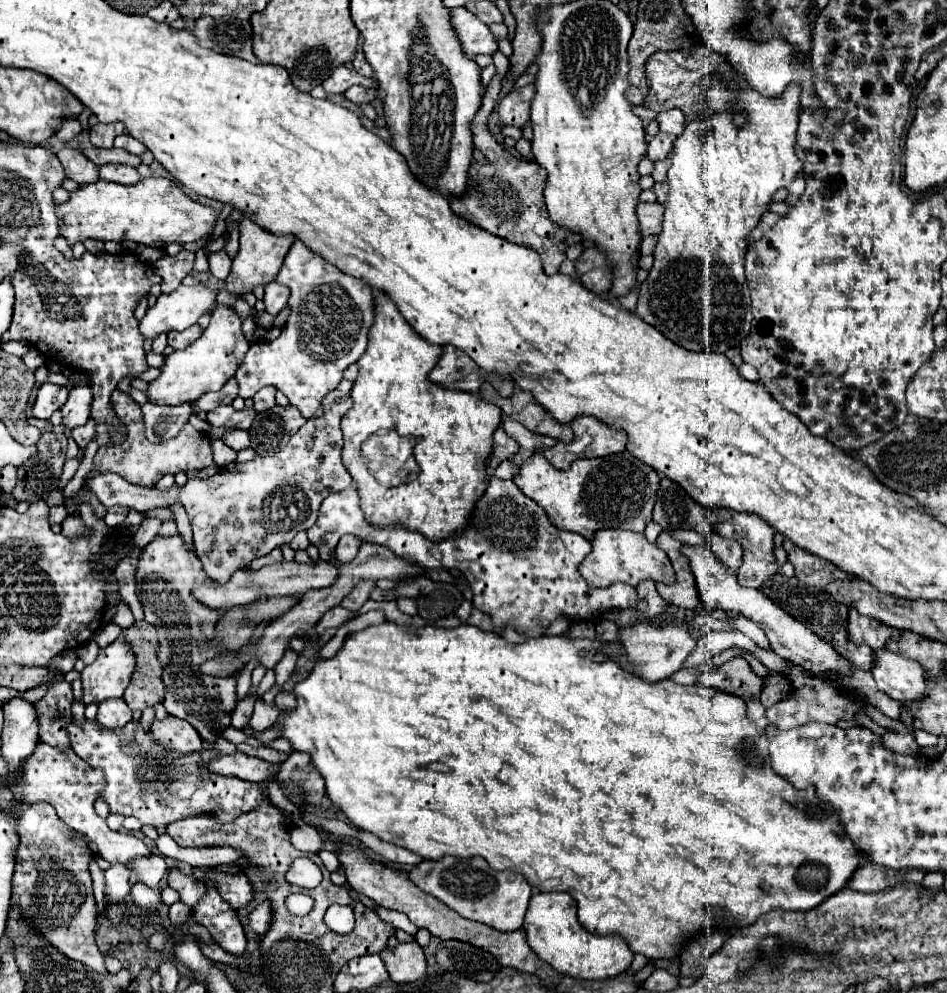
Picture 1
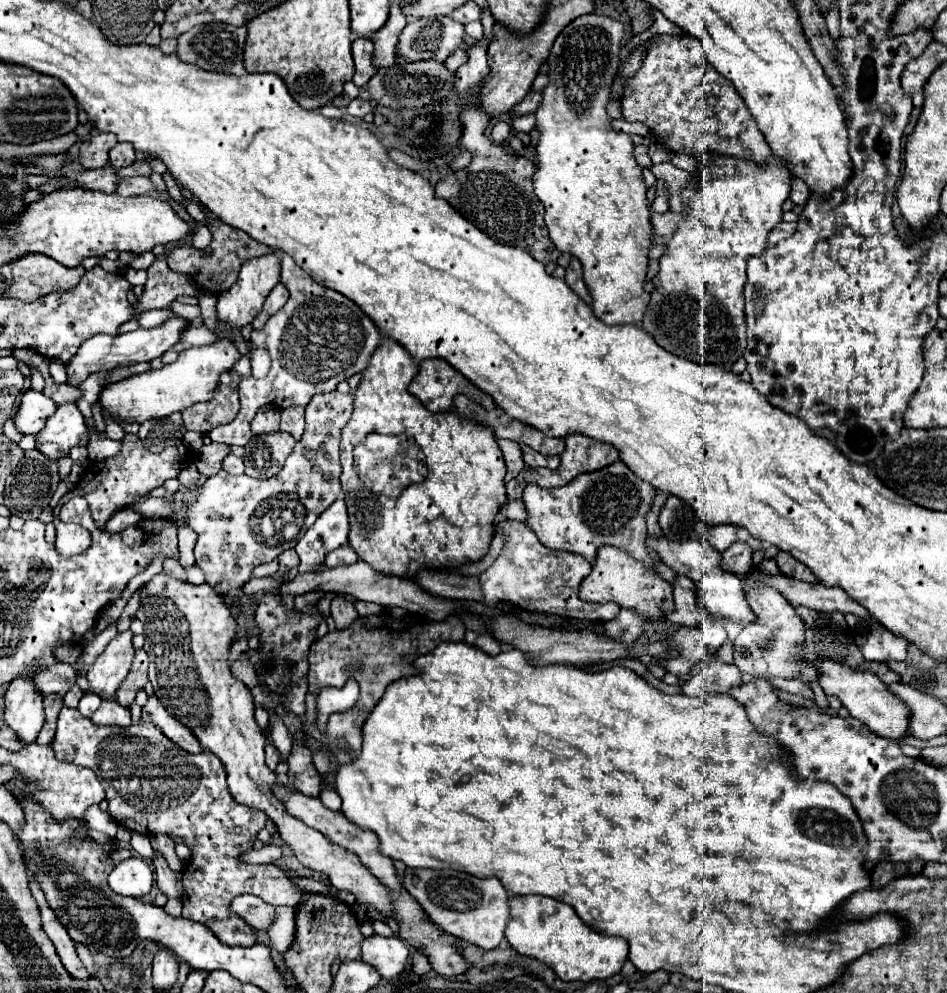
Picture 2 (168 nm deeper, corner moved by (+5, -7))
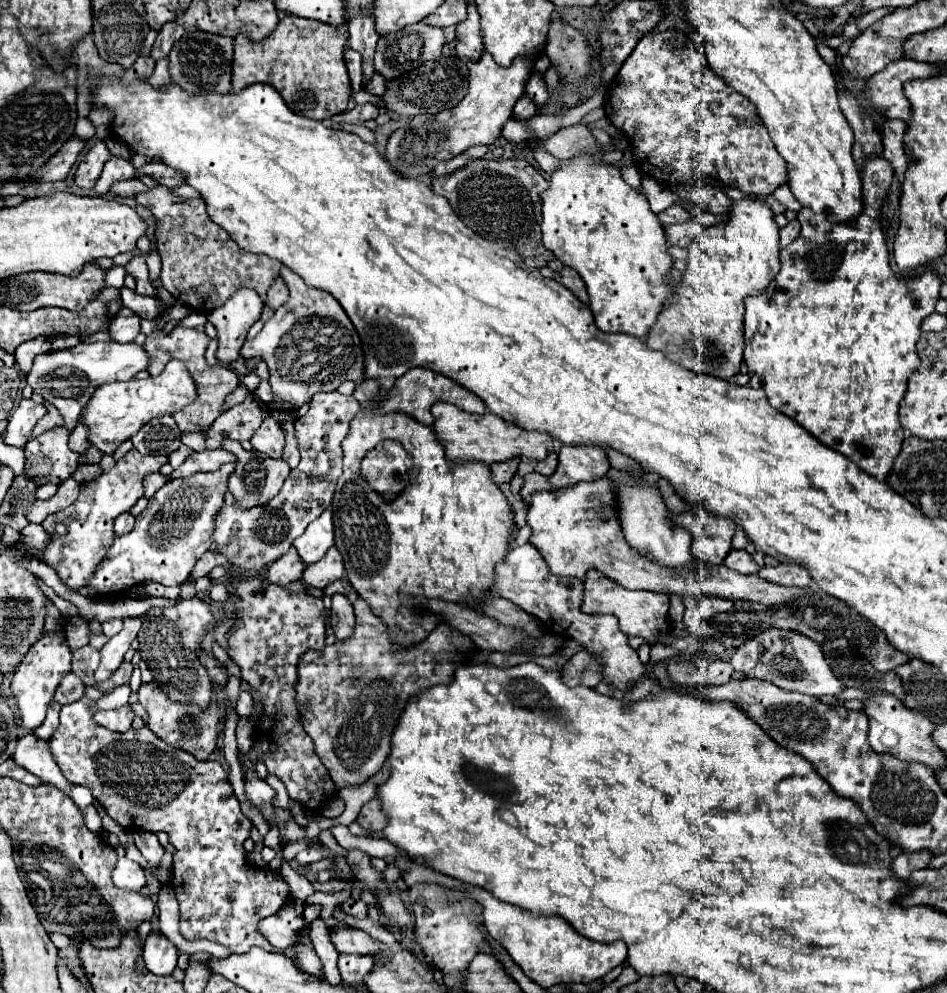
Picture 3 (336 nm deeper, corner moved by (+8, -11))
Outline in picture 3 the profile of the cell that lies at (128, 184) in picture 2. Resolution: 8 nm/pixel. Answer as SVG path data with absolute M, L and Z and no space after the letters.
M155 186L153 190L135 196L135 202L149 208L157 220L155 248L163 264L161 282L173 298L201 314L219 308L239 288L253 288L263 302L267 300L267 290L279 276L281 262L265 254L249 254L241 250L231 236L209 218L203 200L183 200L169 188Z

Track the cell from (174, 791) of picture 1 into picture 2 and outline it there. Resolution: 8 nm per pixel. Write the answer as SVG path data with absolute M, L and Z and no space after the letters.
M62 708L58 716L58 730L52 742L52 750L56 752L58 760L80 764L86 768L92 768L96 776L100 776L100 782L106 790L108 800L108 814L124 828L140 834L156 834L164 832L174 842L184 842L192 848L191 860L182 870L182 884L186 888L182 902L182 918L194 920L204 924L214 932L214 936L226 944L226 946L254 946L254 928L246 924L242 918L228 912L228 904L238 894L254 894L264 896L264 902L268 904L284 904L284 906L296 906L300 894L292 888L292 882L278 866L268 864L242 864L238 862L238 856L244 850L252 848L252 840L256 834L264 828L268 816L262 810L248 808L244 804L236 804L232 800L232 794L228 792L226 776L224 776L224 764L220 764L218 756L212 756L212 752L202 754L188 754L186 750L172 744L160 728L148 722L138 722L126 728L118 726L96 726L88 718L84 718L78 710Z

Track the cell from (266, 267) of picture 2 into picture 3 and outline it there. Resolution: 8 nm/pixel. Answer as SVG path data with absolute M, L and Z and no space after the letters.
M237 290L221 308L207 314L207 320L217 330L217 362L227 366L241 356L241 346L249 328L259 320L263 302L255 290Z

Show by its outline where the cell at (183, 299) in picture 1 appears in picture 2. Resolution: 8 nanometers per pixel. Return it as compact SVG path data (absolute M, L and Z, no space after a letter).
M174 314L172 318L168 318L166 322L162 322L156 328L148 328L148 330L138 328L134 332L126 332L126 334L118 334L118 336L108 336L108 334L92 336L80 346L78 354L66 364L68 384L78 386L88 374L98 372L98 370L112 370L116 366L132 366L138 362L150 362L154 358L160 358L166 350L170 350L180 340L180 334L184 332L186 326L188 326L188 320Z

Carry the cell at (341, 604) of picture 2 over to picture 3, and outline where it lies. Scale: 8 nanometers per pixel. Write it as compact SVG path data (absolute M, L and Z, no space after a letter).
M343 594L333 596L329 622L333 626L333 632L335 632L337 640L345 640L345 638L349 638L353 634L355 614L353 614L353 604L349 602L347 596L343 596Z

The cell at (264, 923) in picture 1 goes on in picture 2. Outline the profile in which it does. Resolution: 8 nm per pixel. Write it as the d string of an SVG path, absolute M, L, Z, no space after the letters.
M276 906L276 918L268 926L268 942L266 946L276 948L278 952L286 952L294 938L294 908Z

